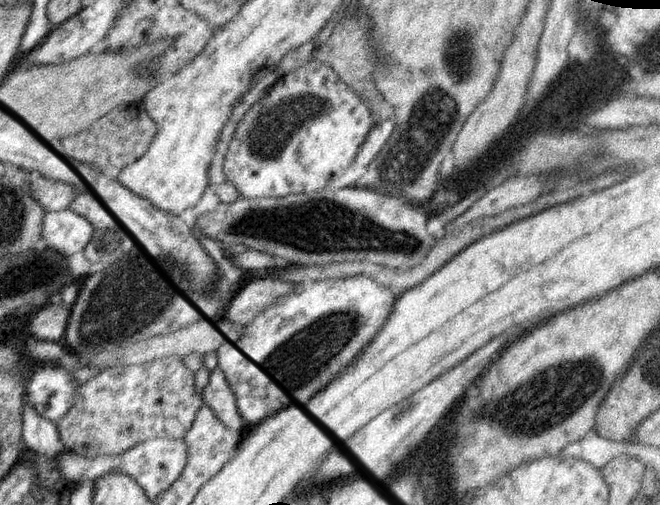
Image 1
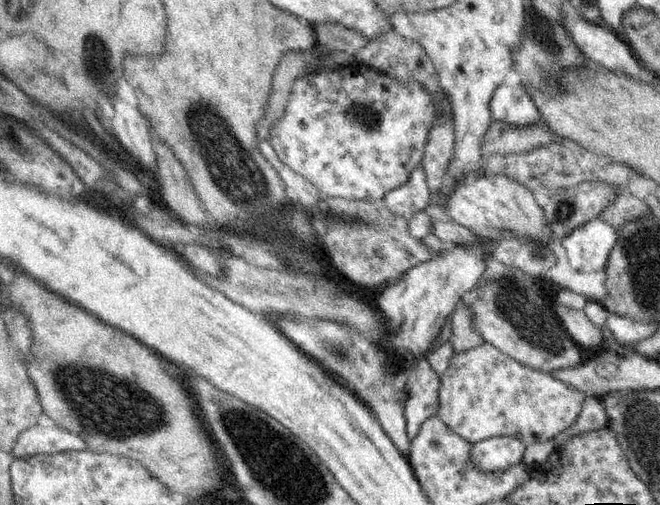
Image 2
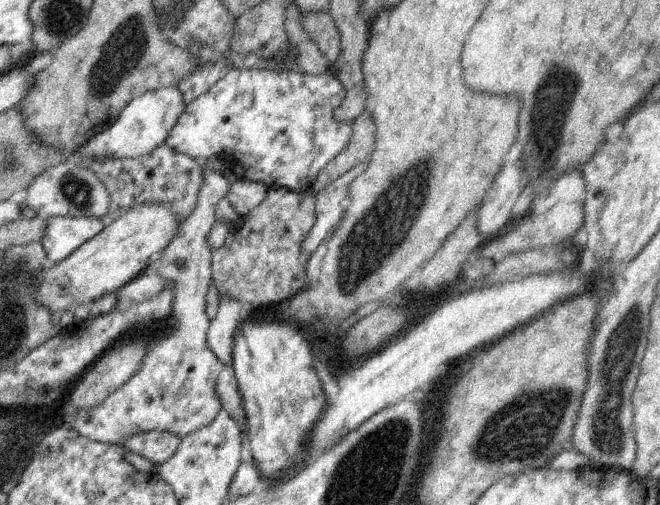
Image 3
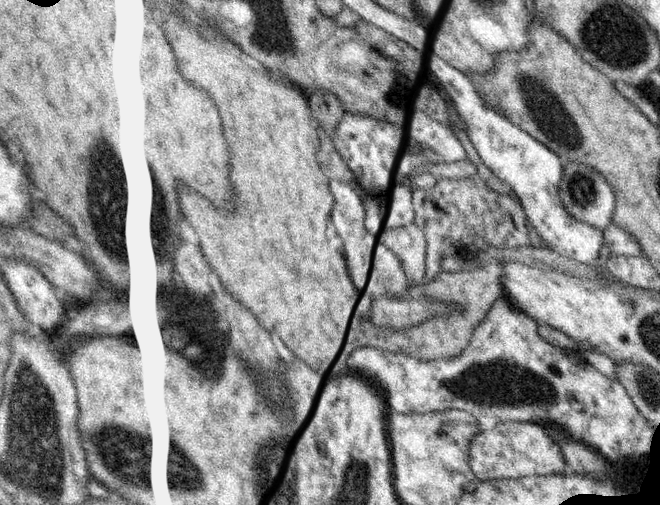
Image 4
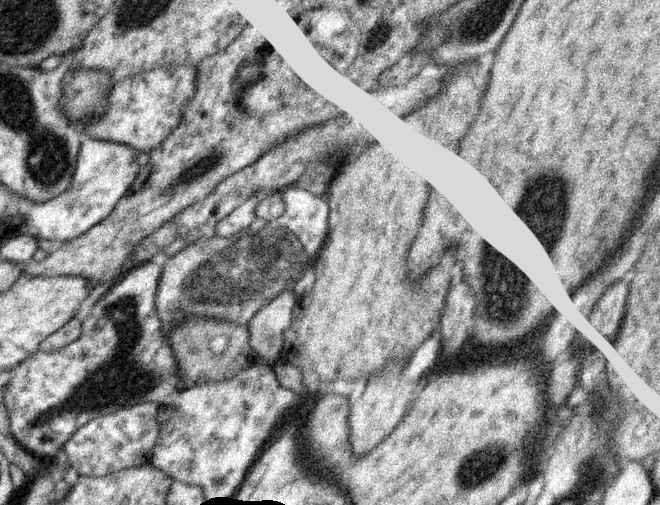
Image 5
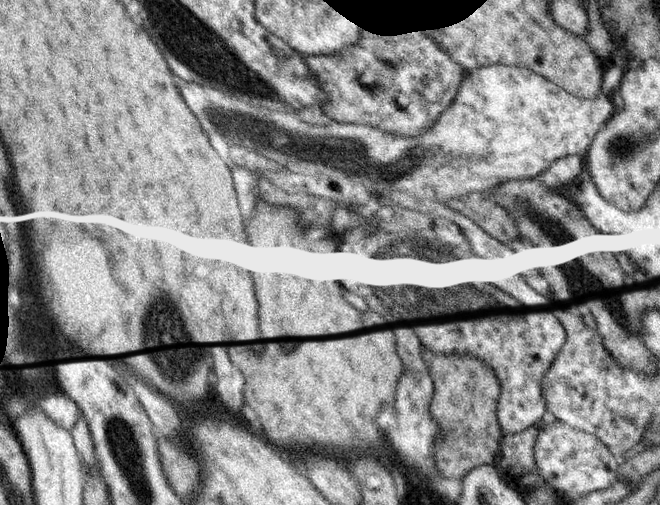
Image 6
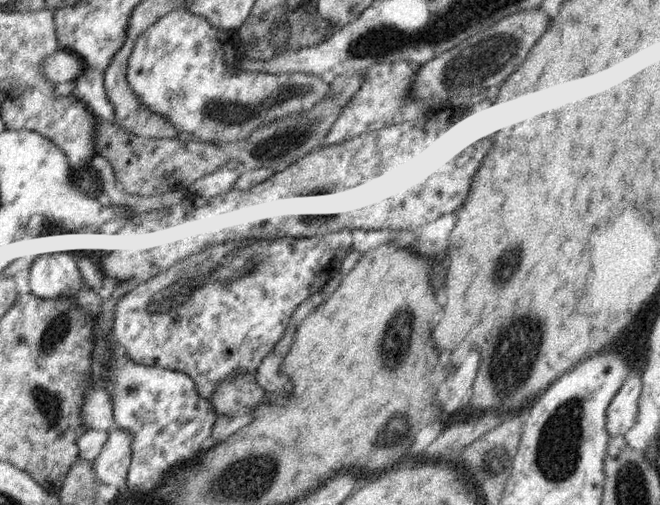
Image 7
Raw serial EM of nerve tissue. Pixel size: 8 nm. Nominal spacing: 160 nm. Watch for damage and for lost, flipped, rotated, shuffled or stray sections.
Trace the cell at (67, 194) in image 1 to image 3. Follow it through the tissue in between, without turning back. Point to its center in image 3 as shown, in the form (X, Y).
(20, 233)

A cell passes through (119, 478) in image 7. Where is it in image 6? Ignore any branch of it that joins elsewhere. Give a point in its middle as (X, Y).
(573, 462)

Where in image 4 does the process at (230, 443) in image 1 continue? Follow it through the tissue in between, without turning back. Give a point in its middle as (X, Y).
(429, 451)

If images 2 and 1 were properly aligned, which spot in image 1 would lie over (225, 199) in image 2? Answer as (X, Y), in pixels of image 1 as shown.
(408, 209)

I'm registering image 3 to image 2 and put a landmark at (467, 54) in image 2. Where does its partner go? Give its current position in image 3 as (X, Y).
(196, 58)

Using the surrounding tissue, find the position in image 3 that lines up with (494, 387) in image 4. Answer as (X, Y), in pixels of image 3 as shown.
(149, 367)

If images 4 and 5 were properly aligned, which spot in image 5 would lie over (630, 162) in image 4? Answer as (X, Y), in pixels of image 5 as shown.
(7, 153)

